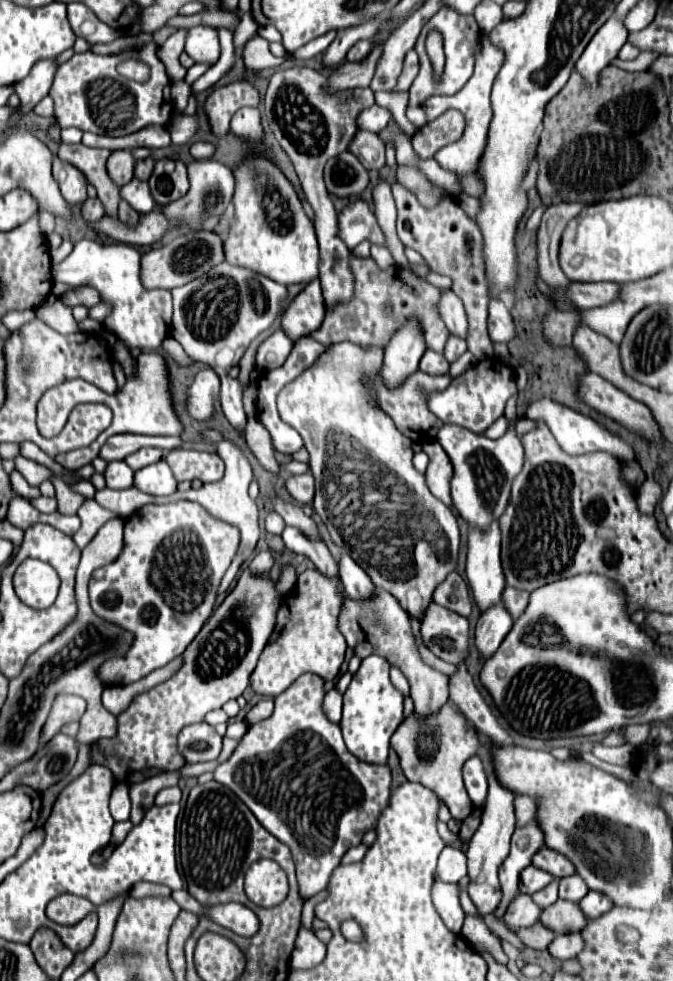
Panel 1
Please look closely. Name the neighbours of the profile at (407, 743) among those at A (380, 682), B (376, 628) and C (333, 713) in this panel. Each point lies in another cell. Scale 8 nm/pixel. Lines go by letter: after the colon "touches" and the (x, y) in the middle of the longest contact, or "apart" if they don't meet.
A: touches (398, 726)
B: touches (430, 713)
C: apart

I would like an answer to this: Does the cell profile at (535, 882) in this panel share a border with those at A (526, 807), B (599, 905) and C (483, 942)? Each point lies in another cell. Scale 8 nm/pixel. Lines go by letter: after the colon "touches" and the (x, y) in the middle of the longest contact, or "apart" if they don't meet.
A: apart
B: apart
C: apart

